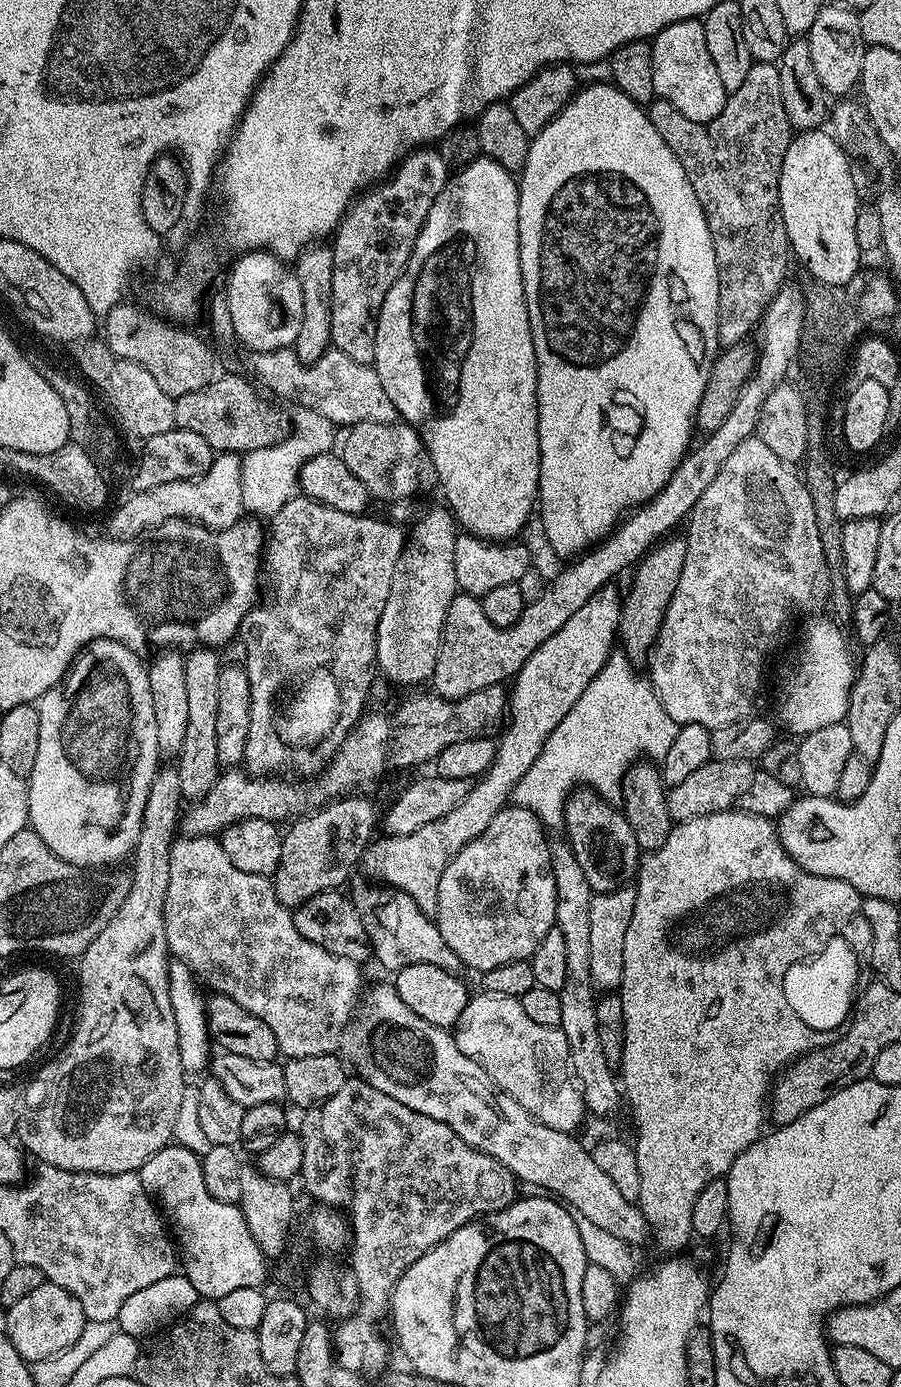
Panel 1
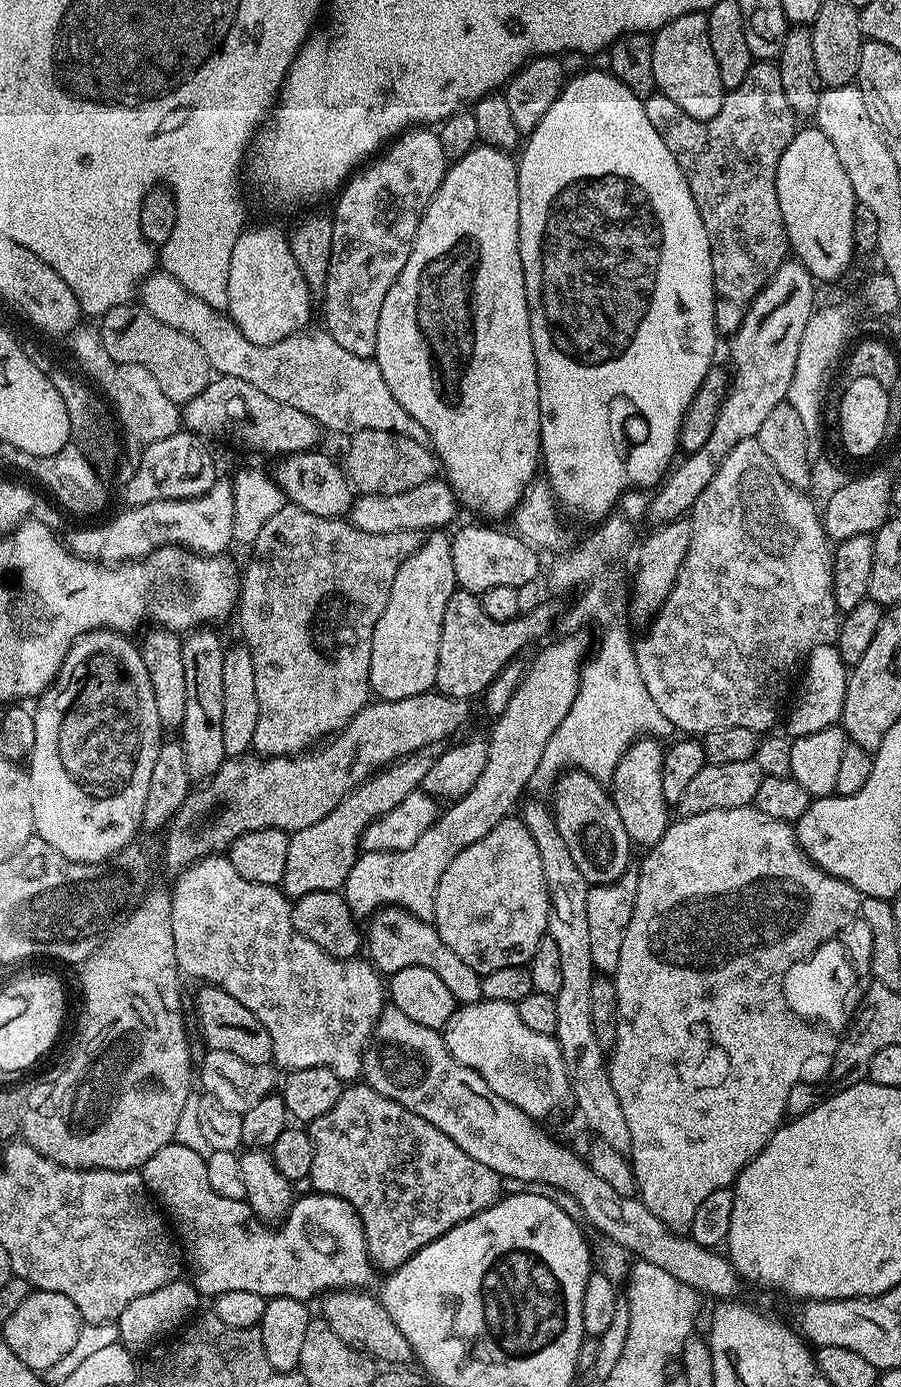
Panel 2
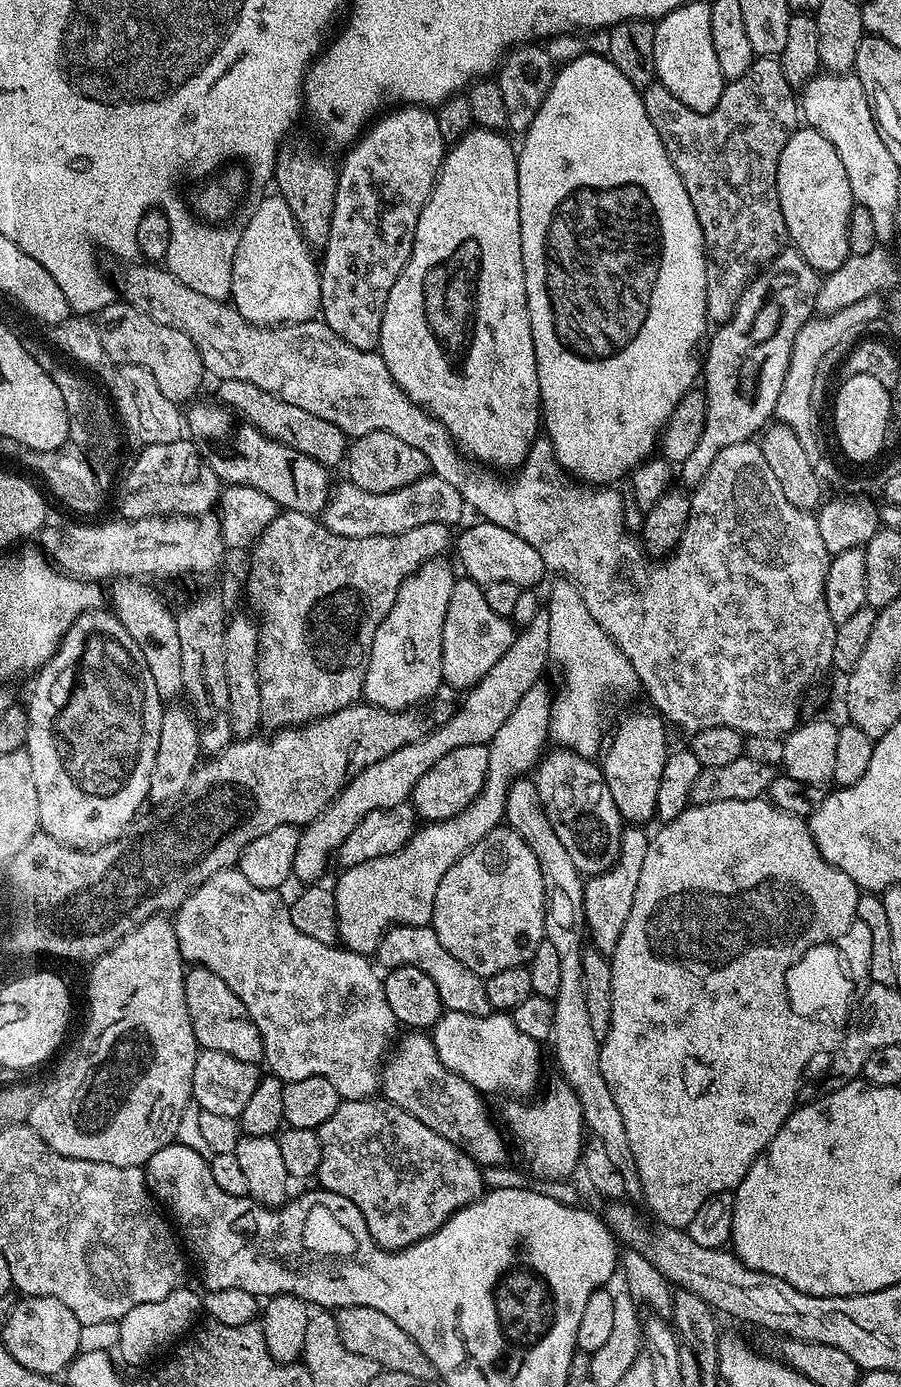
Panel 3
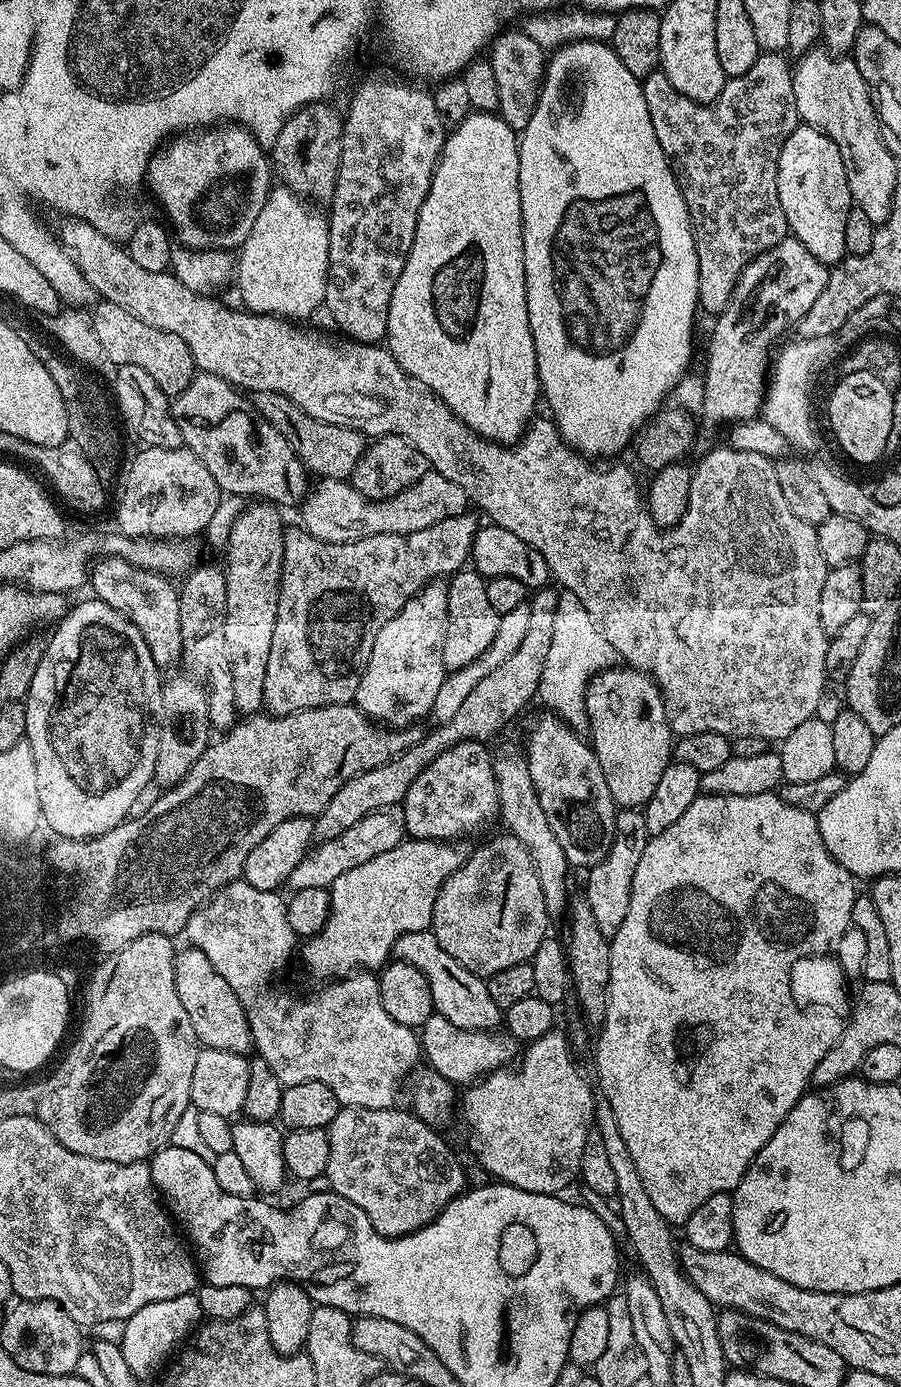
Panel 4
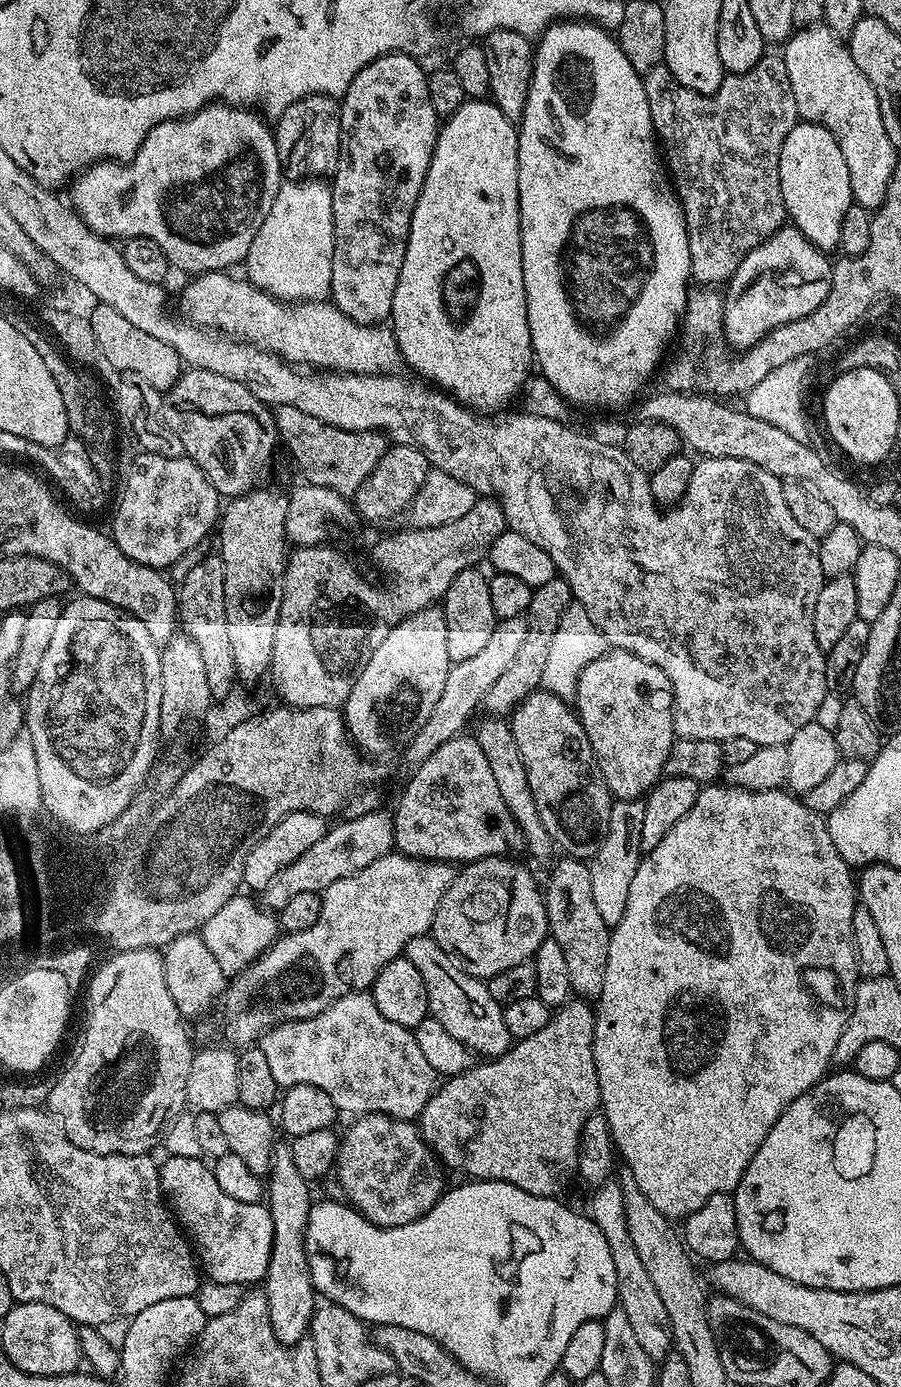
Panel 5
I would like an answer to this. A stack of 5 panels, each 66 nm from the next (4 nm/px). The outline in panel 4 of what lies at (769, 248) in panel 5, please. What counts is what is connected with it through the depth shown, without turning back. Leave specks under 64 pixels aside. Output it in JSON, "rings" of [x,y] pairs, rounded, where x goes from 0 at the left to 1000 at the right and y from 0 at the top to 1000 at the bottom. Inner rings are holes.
{"rings":[[[878,169],[824,195],[810,218],[794,229],[790,246],[786,248],[781,286],[777,288],[784,305],[811,307],[845,299],[853,275],[855,257],[875,242],[873,239],[878,236],[880,239],[899,221],[903,221],[908,212],[917,209],[920,195],[920,191],[908,189],[908,186]]]}

